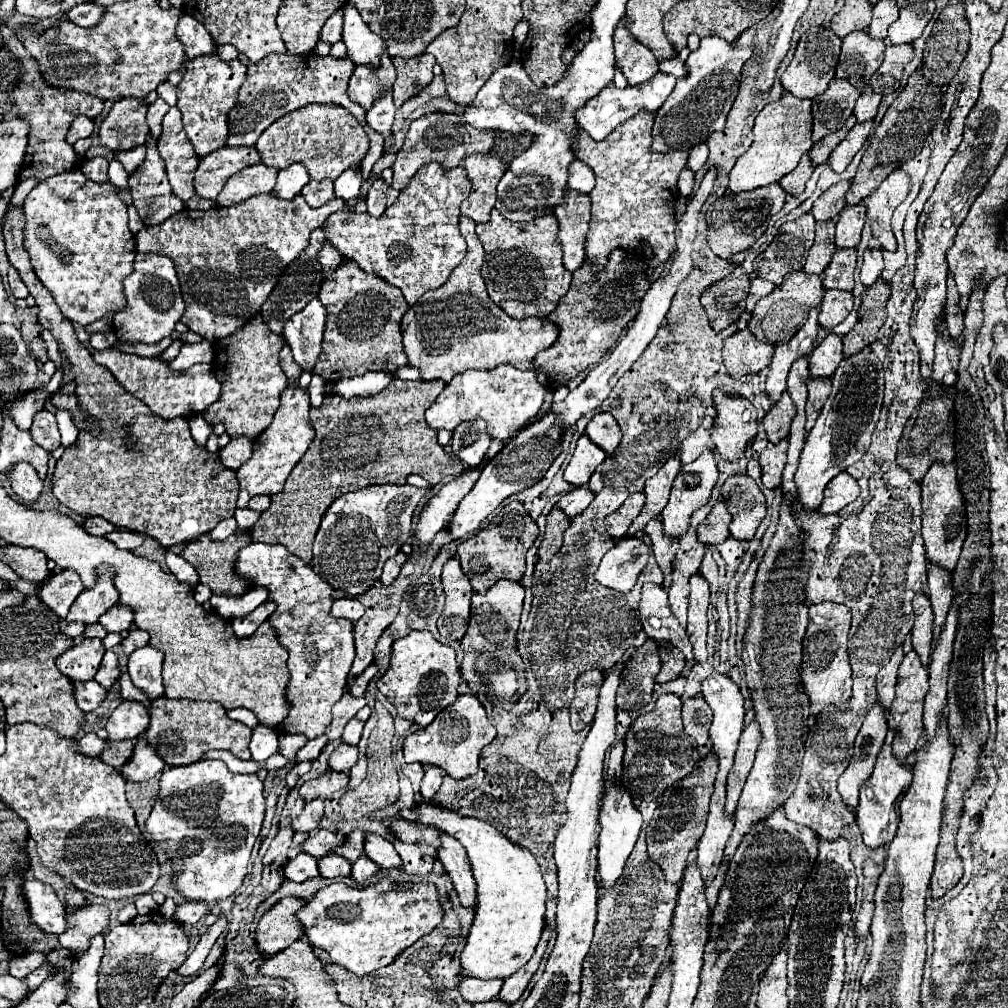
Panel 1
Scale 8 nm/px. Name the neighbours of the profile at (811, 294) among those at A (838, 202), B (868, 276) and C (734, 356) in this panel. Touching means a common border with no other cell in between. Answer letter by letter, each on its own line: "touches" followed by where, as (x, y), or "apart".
A: apart
B: apart
C: touches (759, 339)

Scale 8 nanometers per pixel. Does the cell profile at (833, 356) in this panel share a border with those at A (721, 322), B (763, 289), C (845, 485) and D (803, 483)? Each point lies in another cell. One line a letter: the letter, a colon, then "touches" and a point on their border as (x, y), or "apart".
A: apart
B: apart
C: apart
D: touches (837, 367)

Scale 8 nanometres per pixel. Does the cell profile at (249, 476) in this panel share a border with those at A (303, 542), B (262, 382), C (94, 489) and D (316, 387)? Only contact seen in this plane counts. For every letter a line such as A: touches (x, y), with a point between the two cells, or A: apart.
A: touches (302, 456)
B: touches (274, 413)
C: touches (238, 489)
D: touches (308, 397)

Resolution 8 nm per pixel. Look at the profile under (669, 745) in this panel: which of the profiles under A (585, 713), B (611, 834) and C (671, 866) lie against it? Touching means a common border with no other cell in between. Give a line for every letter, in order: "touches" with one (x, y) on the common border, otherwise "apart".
A: apart
B: touches (628, 792)
C: touches (681, 780)

